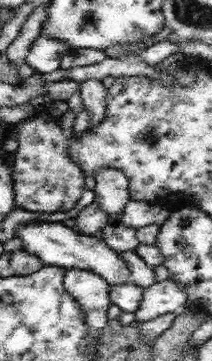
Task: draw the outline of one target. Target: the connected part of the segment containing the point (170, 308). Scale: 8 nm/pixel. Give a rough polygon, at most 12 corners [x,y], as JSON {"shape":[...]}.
{"shape":[[171,280],[142,288],[135,320],[177,312],[186,295]]}

